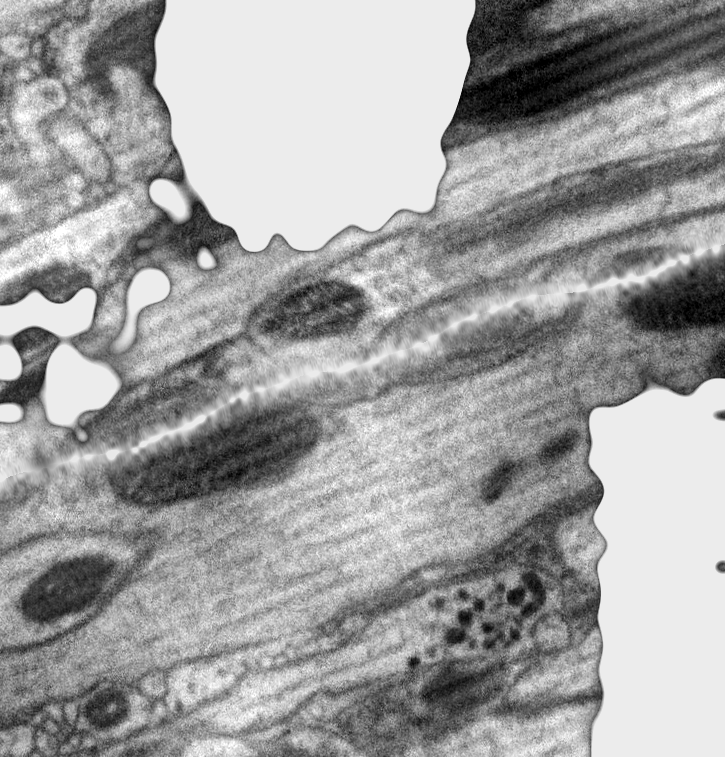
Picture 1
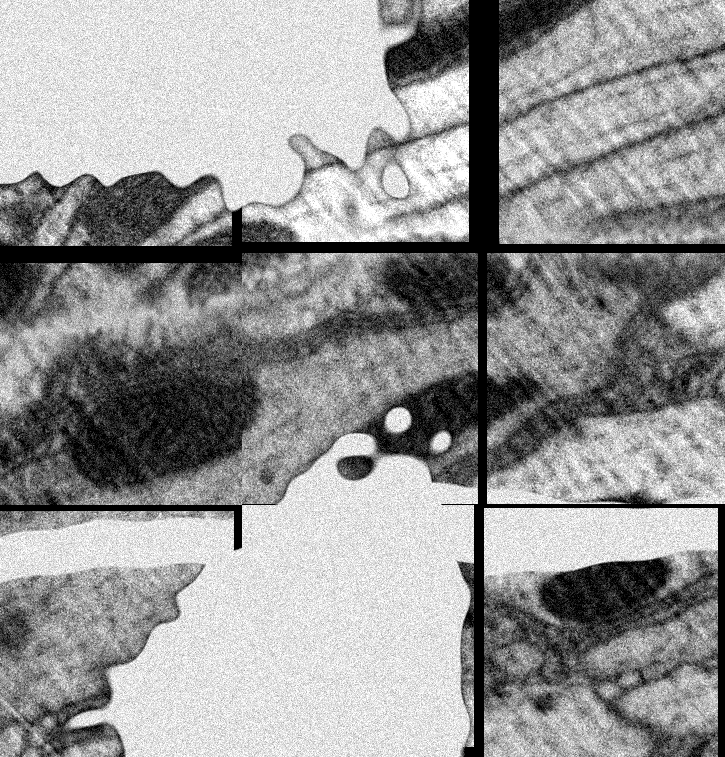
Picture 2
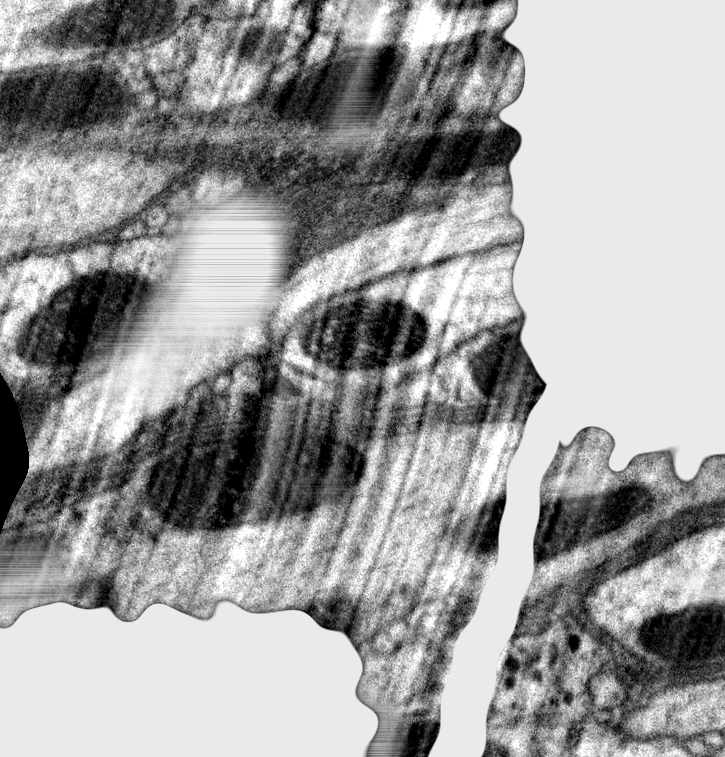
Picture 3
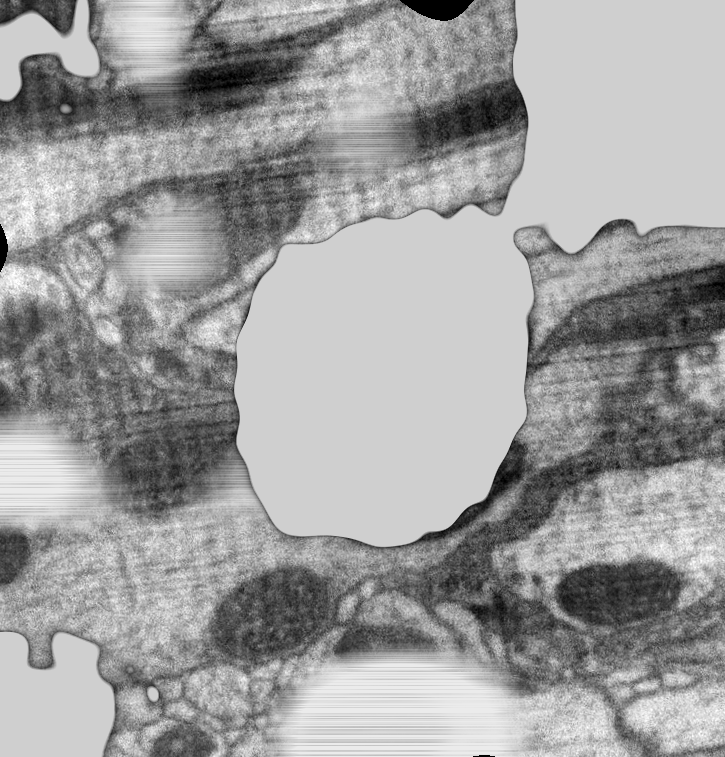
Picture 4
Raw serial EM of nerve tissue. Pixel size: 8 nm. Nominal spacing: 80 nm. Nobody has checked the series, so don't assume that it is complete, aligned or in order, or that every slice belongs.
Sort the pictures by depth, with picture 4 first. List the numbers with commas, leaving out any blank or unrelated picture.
4, 2, 3, 1

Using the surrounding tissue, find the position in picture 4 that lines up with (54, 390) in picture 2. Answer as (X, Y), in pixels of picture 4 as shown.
(83, 425)

